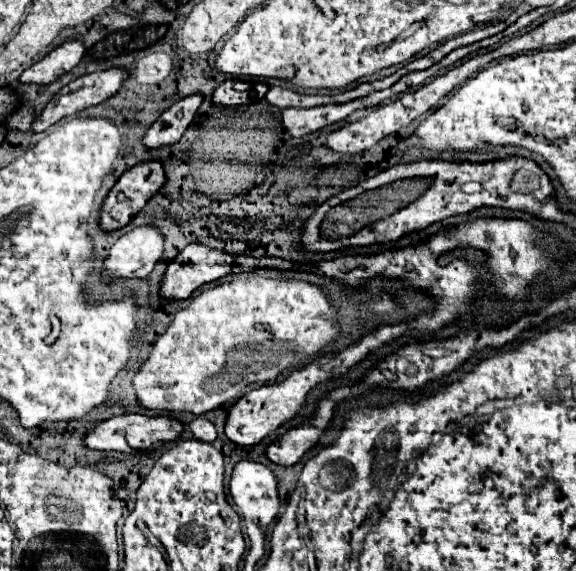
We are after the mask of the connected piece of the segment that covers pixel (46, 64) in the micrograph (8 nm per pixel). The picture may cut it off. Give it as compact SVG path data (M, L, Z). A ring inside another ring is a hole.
M80 40L64 42L60 48L52 50L46 58L24 70L20 76L22 84L36 84L36 86L48 86L56 78L68 74L84 56L84 44Z

